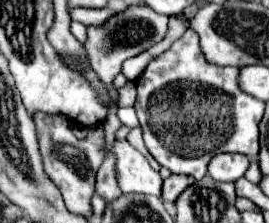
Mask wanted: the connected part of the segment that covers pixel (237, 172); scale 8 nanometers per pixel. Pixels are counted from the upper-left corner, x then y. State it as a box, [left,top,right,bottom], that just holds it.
[208,153,250,181]

